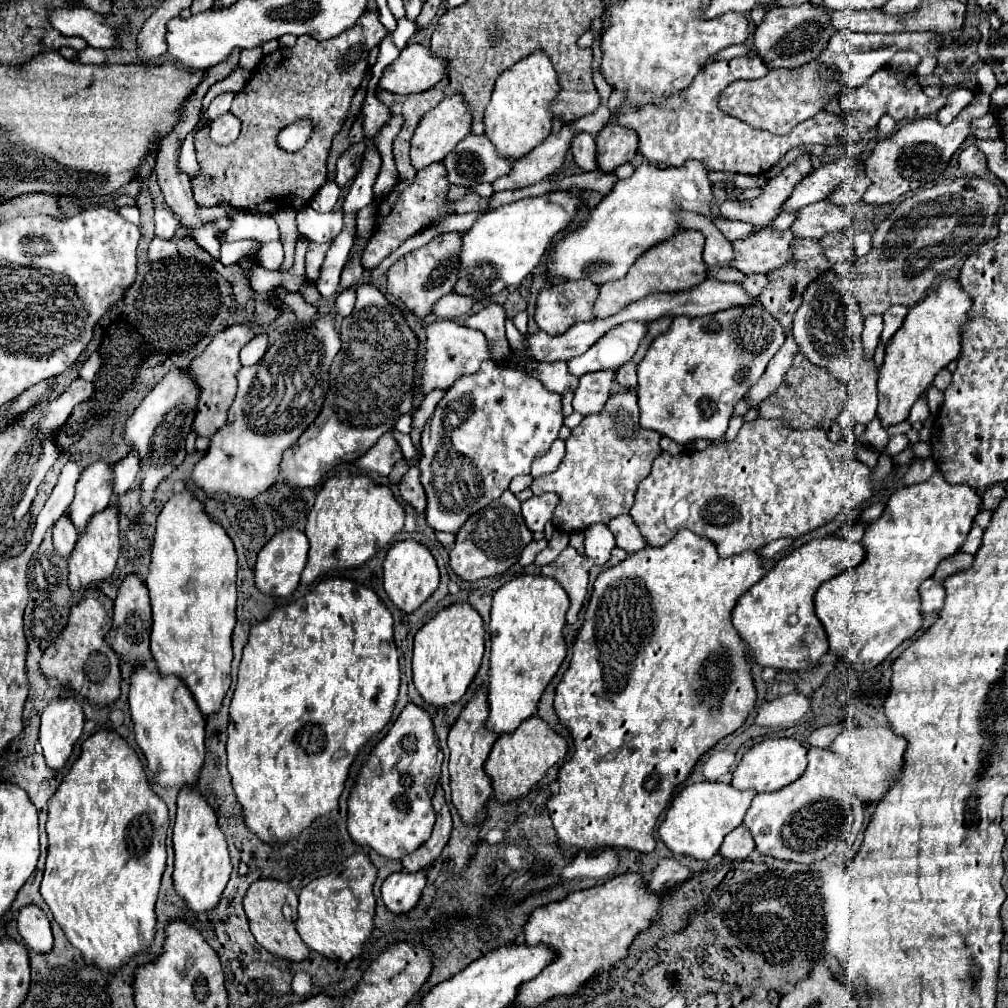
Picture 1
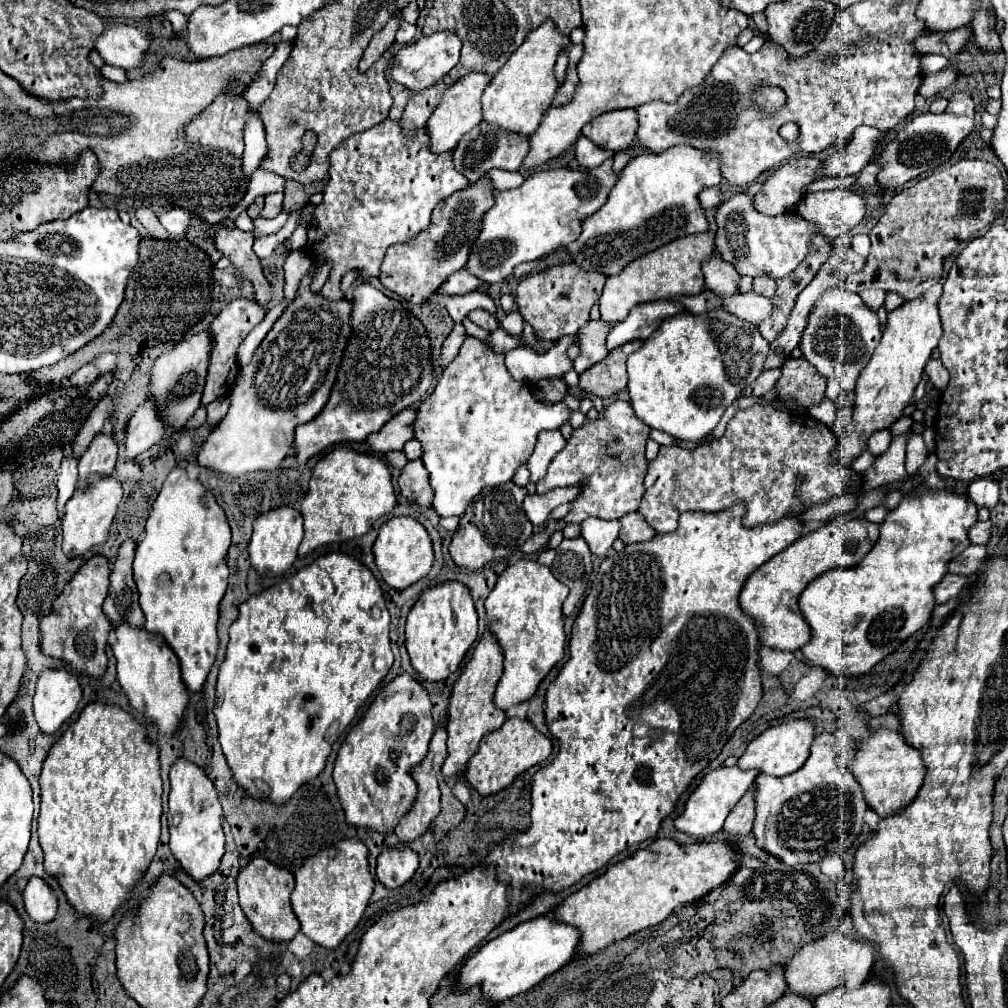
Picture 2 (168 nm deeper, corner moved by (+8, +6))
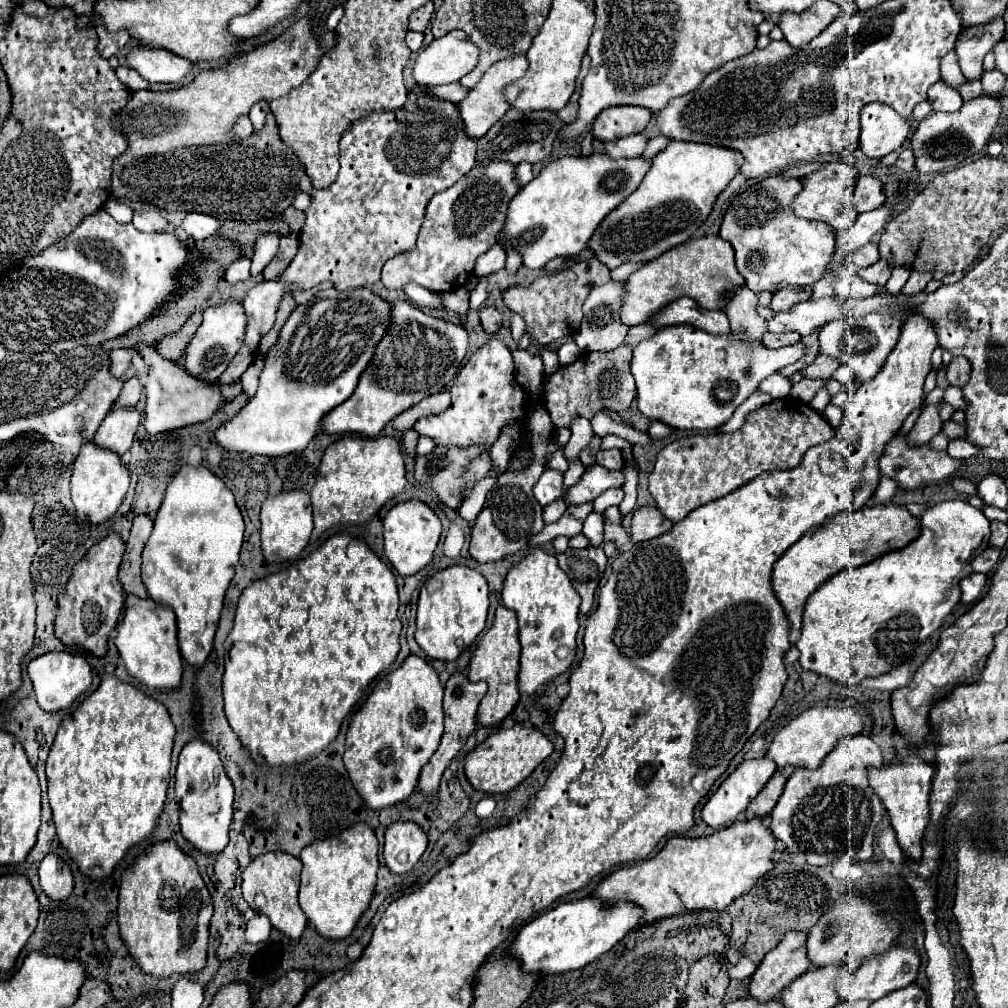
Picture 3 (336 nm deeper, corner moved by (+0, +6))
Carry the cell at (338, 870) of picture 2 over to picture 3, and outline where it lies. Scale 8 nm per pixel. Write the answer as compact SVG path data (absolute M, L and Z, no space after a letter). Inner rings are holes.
M358 822L352 828L344 830L340 836L326 838L326 840L316 840L314 844L306 846L300 852L300 860L304 864L302 868L302 880L300 880L300 908L306 916L306 920L328 940L344 940L368 908L372 896L374 896L374 886L376 886L376 870L380 866L378 862L378 840L374 836L374 830Z

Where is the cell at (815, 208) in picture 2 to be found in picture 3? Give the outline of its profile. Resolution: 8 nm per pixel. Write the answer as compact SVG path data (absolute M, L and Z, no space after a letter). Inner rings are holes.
M860 176L856 180L854 186L854 196L852 196L852 204L858 210L858 214L862 212L870 212L876 210L878 206L882 206L886 202L884 196L884 186L878 178L872 176Z

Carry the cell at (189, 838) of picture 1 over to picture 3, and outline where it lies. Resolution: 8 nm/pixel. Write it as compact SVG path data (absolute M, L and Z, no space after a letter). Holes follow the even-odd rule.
M200 740L188 742L180 752L176 768L176 800L182 808L180 830L182 836L206 856L220 854L228 846L228 832L232 824L232 798L234 786L224 772L218 752Z

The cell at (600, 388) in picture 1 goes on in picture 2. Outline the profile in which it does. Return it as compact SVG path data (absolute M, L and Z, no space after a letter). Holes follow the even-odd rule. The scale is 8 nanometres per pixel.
M588 320L586 326L582 326L576 334L576 346L580 348L580 356L574 360L574 370L582 372L596 362L600 362L608 350L606 350L606 336L614 328L614 324L604 322L604 320Z

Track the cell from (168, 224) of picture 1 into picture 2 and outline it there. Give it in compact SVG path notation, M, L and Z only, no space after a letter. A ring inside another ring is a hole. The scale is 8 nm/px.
M172 208L164 214L160 214L160 224L168 230L168 234L172 238L186 238L186 234L190 230L190 218L192 218L192 214L188 210Z

